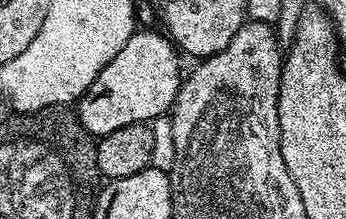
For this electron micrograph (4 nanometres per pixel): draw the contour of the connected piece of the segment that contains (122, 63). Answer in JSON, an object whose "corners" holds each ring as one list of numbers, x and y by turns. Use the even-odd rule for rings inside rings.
{"corners":[[142,30,133,32,122,52,98,72,88,91,78,99,81,123,93,136,103,136,130,124,151,123,152,119,167,115,176,101,182,81,178,51,163,33]]}

